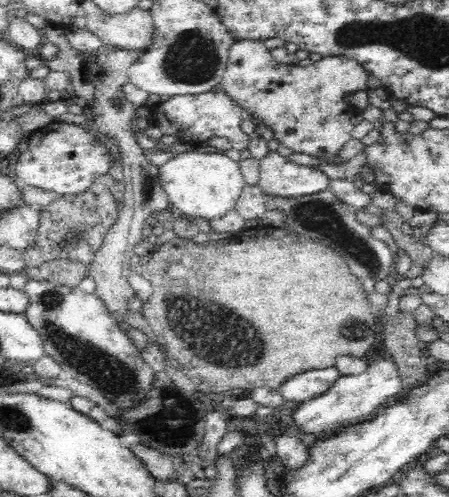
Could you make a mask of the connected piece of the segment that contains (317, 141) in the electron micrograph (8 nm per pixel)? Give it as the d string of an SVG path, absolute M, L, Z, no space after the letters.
M243 39L236 41L229 51L229 58L220 87L238 107L253 117L257 123L273 131L273 139L288 147L293 153L306 153L314 159L328 164L340 165L338 153L351 138L356 122L353 120L360 110L348 101L348 96L356 91L368 89L370 72L360 63L345 57L323 57L312 64L300 67L298 64L282 64L274 60L268 47L262 41Z

